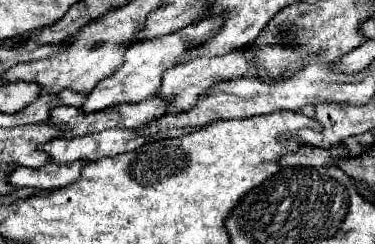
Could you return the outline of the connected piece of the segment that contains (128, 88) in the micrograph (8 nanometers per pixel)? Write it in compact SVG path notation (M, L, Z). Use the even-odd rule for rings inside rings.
M205 17L199 23L187 25L185 29L181 29L177 33L131 45L125 51L123 65L119 69L115 69L111 77L105 77L95 85L95 89L89 93L87 101L81 105L81 111L83 113L97 113L97 109L107 109L107 107L113 107L119 103L139 103L139 101L153 97L161 85L161 73L169 67L175 67L177 59L181 55L193 51L203 41L213 37L221 29L221 25L223 25L223 21L219 17Z

